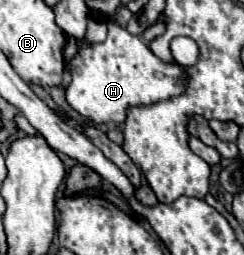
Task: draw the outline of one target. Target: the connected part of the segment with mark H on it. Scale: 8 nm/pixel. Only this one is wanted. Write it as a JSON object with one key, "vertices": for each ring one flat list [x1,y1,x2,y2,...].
{"vertices":[[115,26,115,40,105,40,103,48,87,48,81,44,79,56,71,60,67,102,95,124,123,124,131,106,149,106,181,96,181,92,185,92,185,68,175,62,163,62,139,36,131,36,119,26]]}

